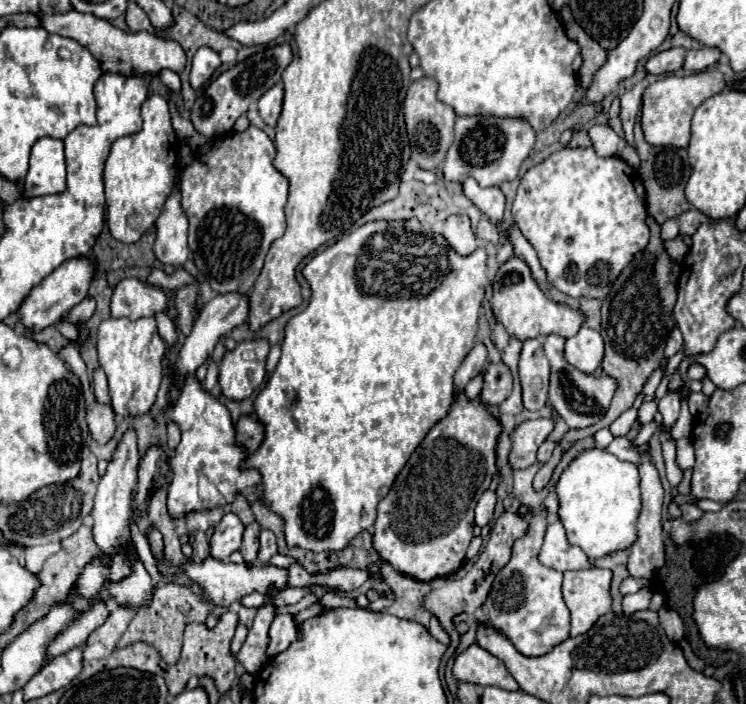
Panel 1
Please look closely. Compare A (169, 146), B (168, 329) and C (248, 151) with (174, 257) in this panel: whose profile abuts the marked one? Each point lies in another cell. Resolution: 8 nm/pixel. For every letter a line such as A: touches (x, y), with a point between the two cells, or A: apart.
A: touches (163, 204)
B: apart
C: touches (187, 220)

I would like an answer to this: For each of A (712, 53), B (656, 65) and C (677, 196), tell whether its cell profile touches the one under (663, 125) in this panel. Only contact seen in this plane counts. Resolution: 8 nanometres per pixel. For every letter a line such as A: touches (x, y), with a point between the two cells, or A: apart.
A: touches (700, 70)
B: touches (668, 74)
C: touches (645, 137)

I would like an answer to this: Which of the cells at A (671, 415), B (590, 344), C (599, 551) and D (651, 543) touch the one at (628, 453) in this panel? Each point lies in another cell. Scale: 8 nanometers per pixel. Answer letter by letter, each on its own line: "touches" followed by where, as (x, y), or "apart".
A: apart
B: apart
C: touches (619, 458)
D: touches (641, 453)

